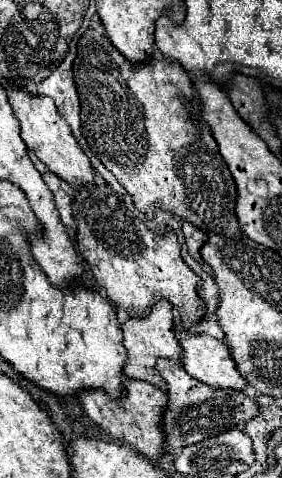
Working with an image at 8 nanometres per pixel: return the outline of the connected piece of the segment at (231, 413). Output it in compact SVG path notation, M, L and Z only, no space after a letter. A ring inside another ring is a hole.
M157 359L157 367L167 381L167 407L163 411L161 429L165 437L167 449L183 449L193 443L199 443L201 439L219 435L221 431L229 431L237 427L241 421L249 421L257 415L259 405L255 399L251 399L245 391L233 391L233 389L213 389L207 383L201 383L199 379L193 379L179 361L173 359Z

